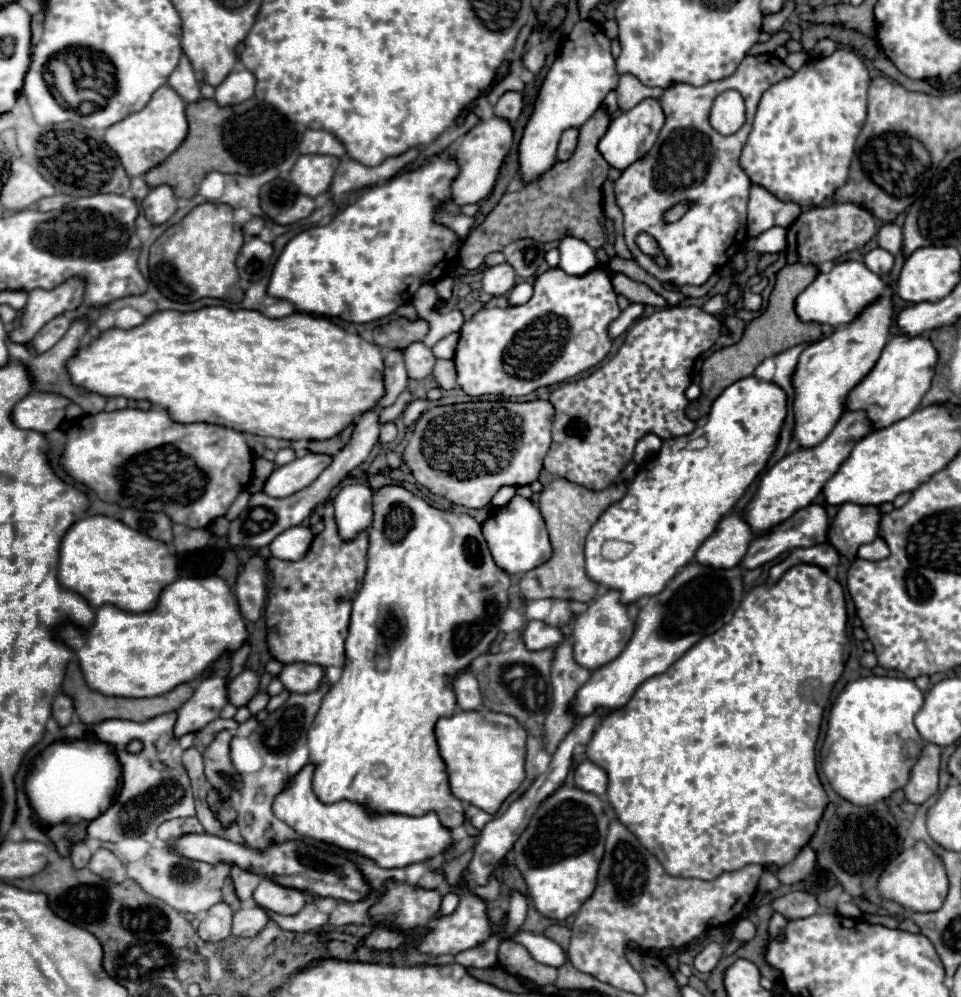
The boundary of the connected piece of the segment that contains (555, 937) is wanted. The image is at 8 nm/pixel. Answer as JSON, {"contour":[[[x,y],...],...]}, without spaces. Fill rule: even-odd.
{"contour":[[[553,924],[549,928],[545,928],[543,932],[547,938],[551,938],[553,942],[557,942],[563,950],[567,950],[569,946],[569,936],[571,936],[571,930],[567,926],[561,926],[561,924]]]}

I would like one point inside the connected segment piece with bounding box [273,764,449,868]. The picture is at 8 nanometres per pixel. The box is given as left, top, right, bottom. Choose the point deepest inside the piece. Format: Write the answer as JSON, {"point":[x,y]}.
{"point":[393,841]}

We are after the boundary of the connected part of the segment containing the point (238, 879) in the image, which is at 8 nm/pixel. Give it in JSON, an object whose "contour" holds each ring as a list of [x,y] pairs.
{"contour":[[[233,866],[231,868],[231,878],[233,878],[233,884],[235,884],[235,890],[237,890],[237,896],[241,902],[249,900],[257,888],[257,884],[261,882],[261,876],[255,874],[255,872],[249,872],[249,870],[243,870],[239,866]]]}

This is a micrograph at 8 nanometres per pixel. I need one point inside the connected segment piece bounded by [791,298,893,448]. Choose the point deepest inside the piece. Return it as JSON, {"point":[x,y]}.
{"point":[827,369]}

